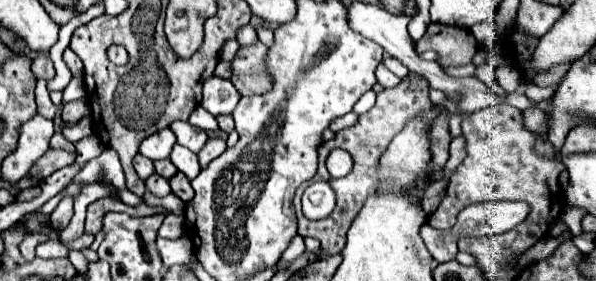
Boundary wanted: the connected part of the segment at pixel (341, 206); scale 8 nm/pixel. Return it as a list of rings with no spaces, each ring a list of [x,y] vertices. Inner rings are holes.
[[[408,73],[408,77],[404,77],[400,85],[396,85],[392,89],[380,91],[378,97],[376,97],[376,105],[368,113],[360,115],[358,121],[356,121],[356,125],[338,131],[334,139],[326,141],[318,149],[318,171],[316,171],[316,175],[308,183],[302,183],[298,187],[298,191],[294,195],[294,209],[296,209],[296,215],[298,215],[298,233],[302,237],[314,237],[314,239],[318,239],[322,243],[322,253],[324,255],[334,255],[334,253],[340,253],[342,251],[342,247],[346,243],[346,231],[350,229],[350,225],[356,219],[358,211],[364,207],[366,199],[370,195],[374,195],[374,191],[378,191],[378,187],[380,187],[378,163],[380,163],[380,157],[384,155],[386,147],[390,145],[390,139],[394,135],[398,135],[398,131],[402,131],[402,127],[406,127],[406,123],[414,115],[418,115],[418,111],[426,111],[426,107],[432,107],[434,105],[430,101],[428,91],[430,91],[430,85],[426,83],[426,79],[422,79],[420,75]],[[336,147],[346,149],[352,155],[354,167],[352,167],[352,171],[346,177],[342,177],[342,179],[330,179],[330,185],[336,191],[336,209],[332,211],[332,215],[328,219],[324,219],[324,221],[310,221],[300,211],[300,197],[302,197],[304,189],[306,189],[306,185],[330,177],[328,171],[326,171],[326,167],[324,167],[324,161],[326,161],[328,153],[332,149],[336,149]]]

